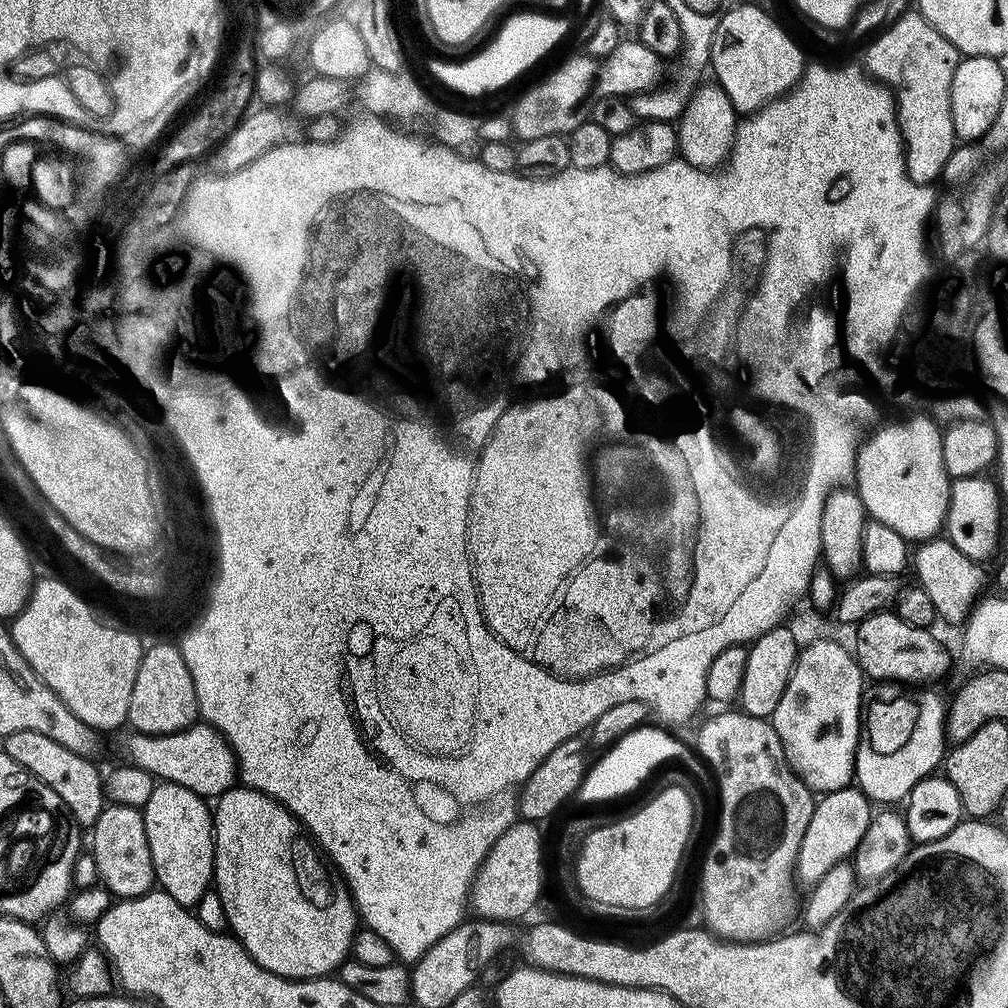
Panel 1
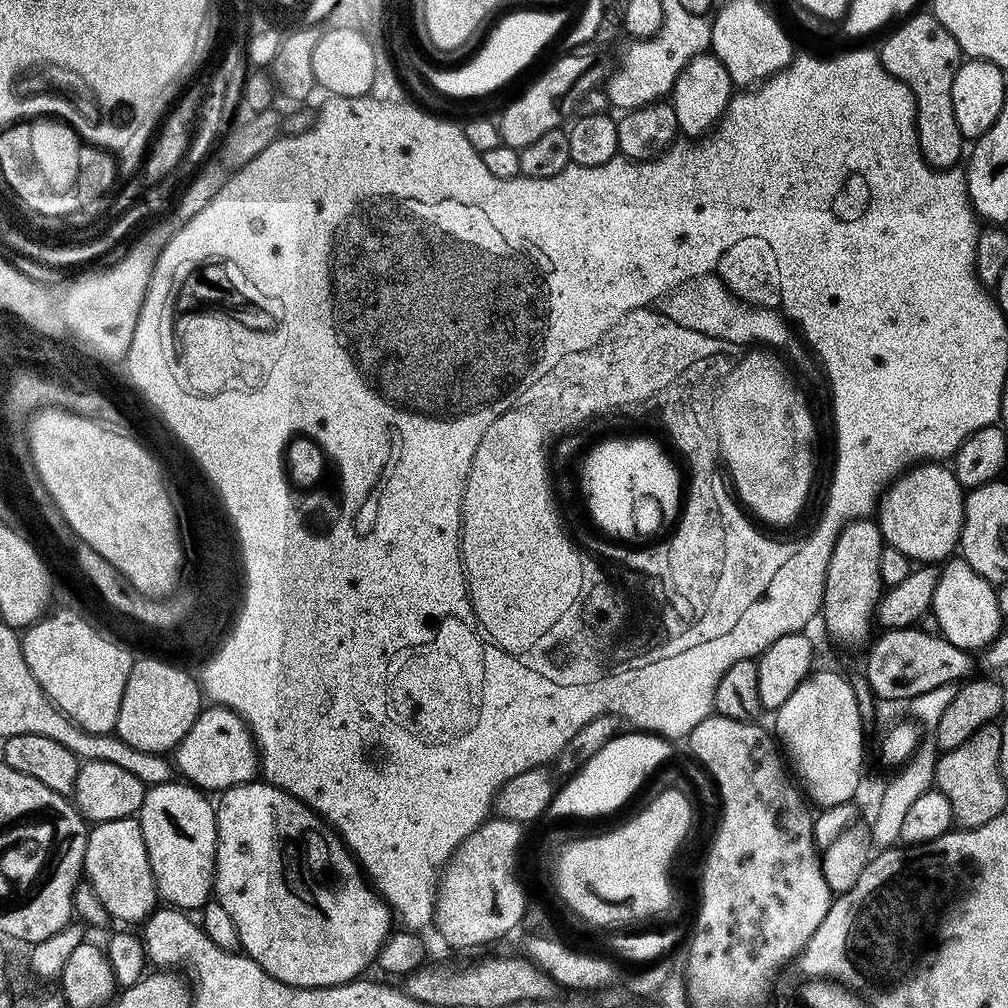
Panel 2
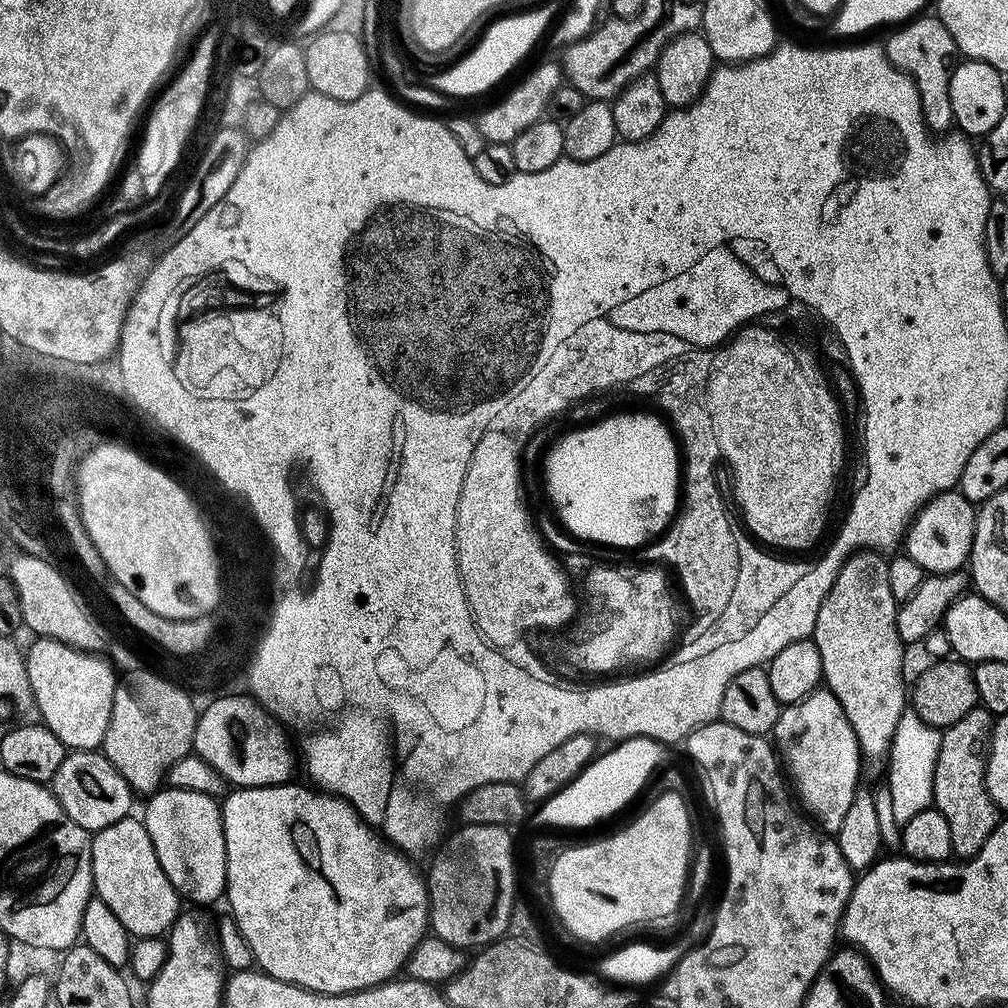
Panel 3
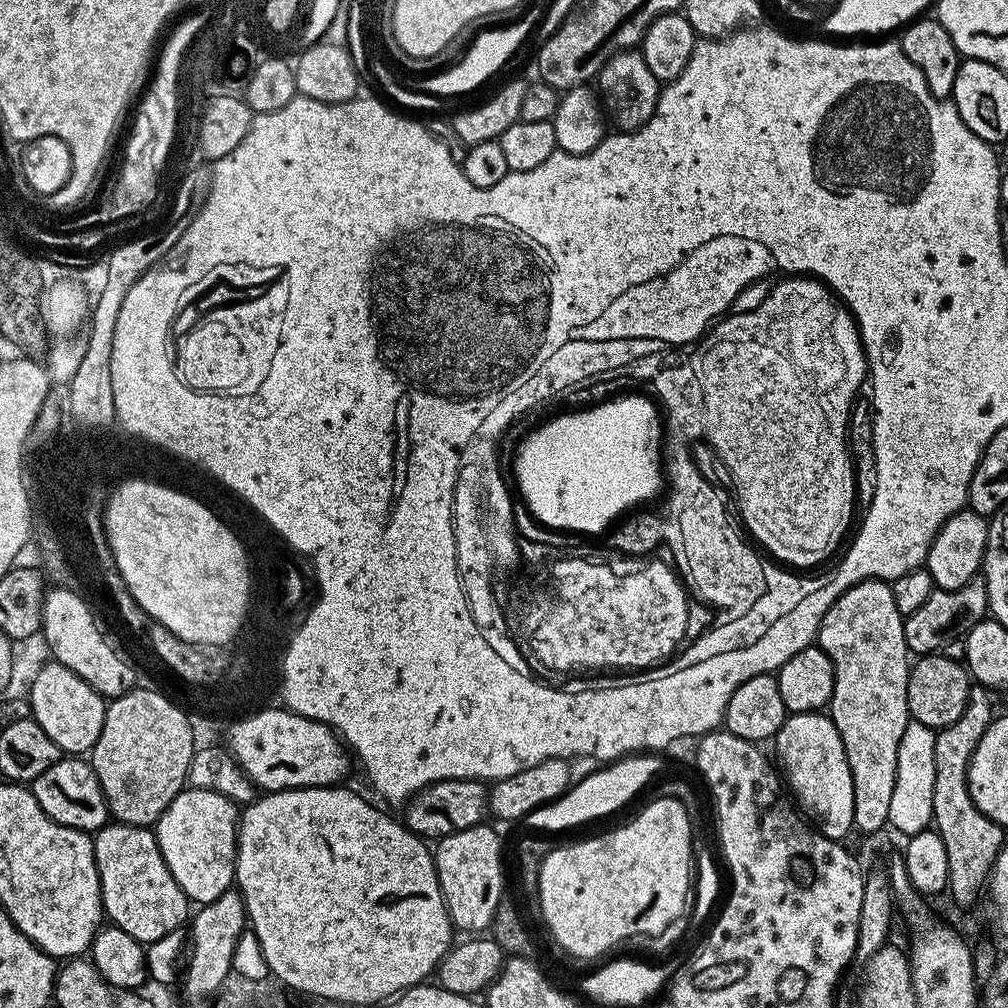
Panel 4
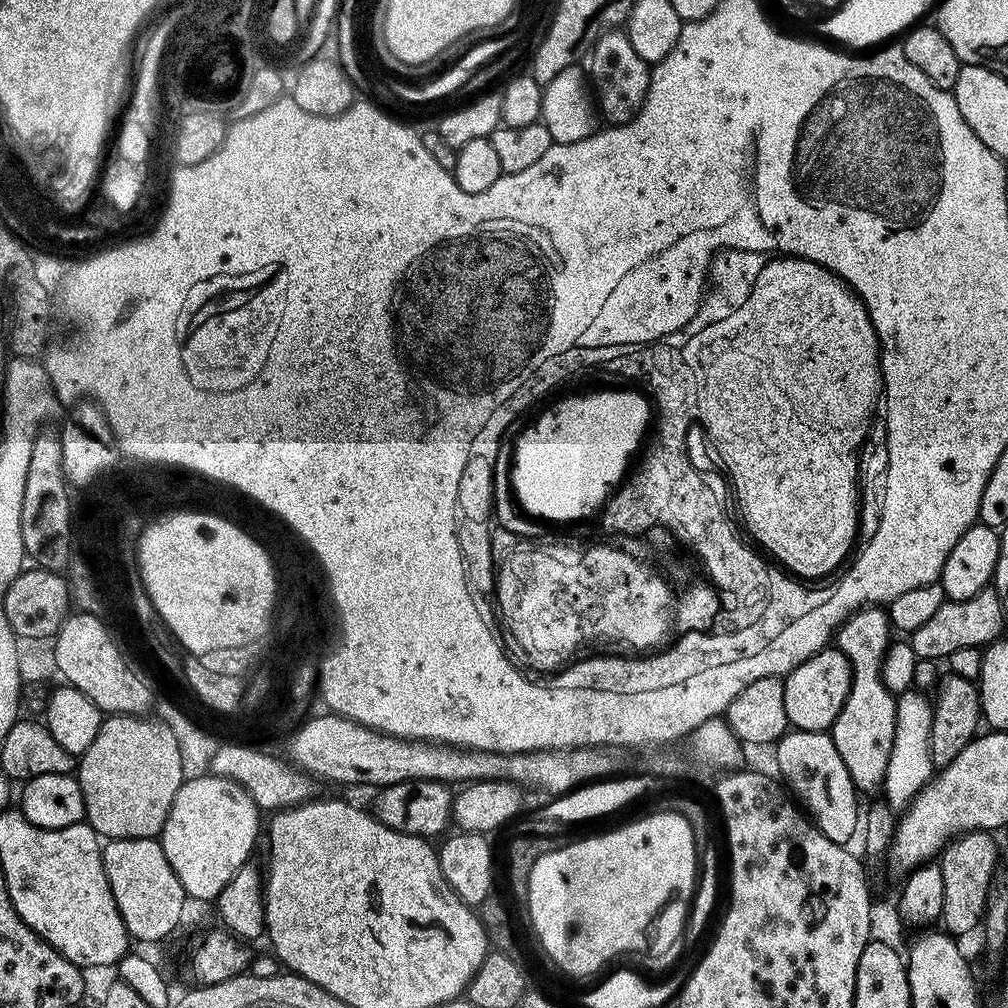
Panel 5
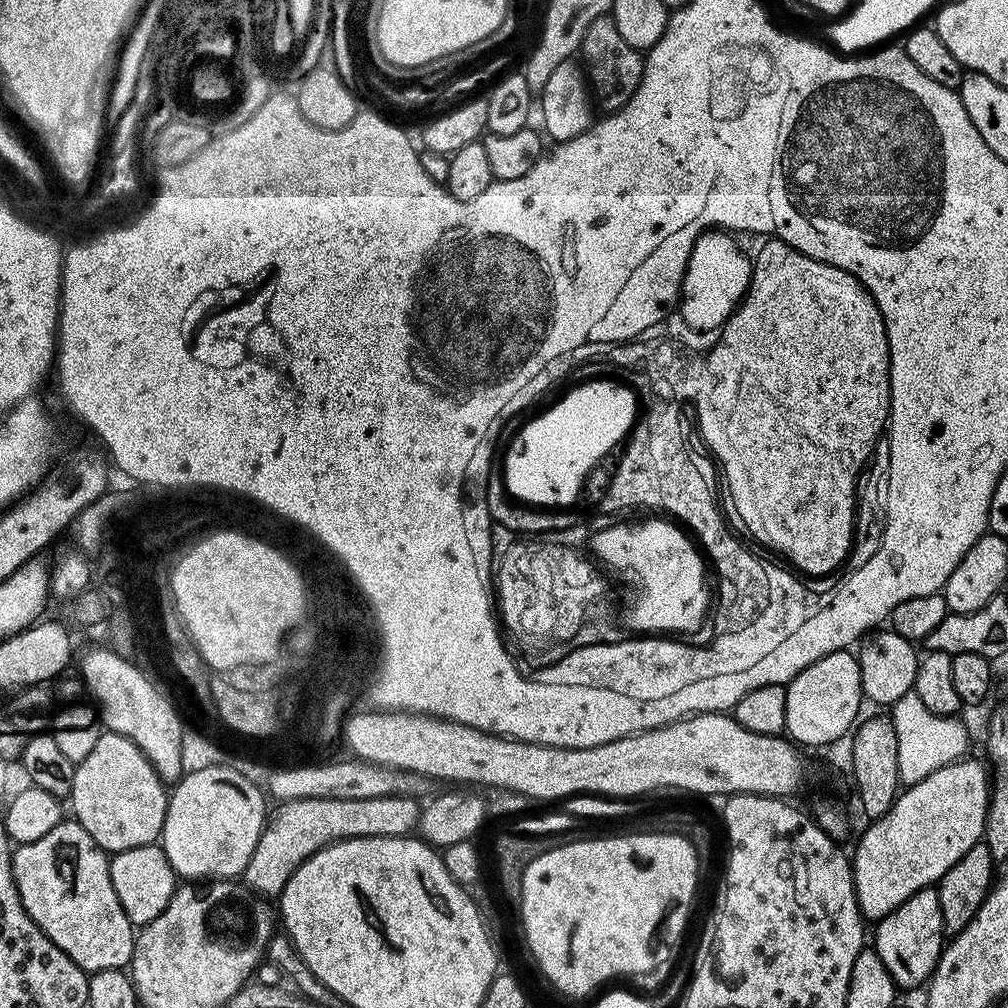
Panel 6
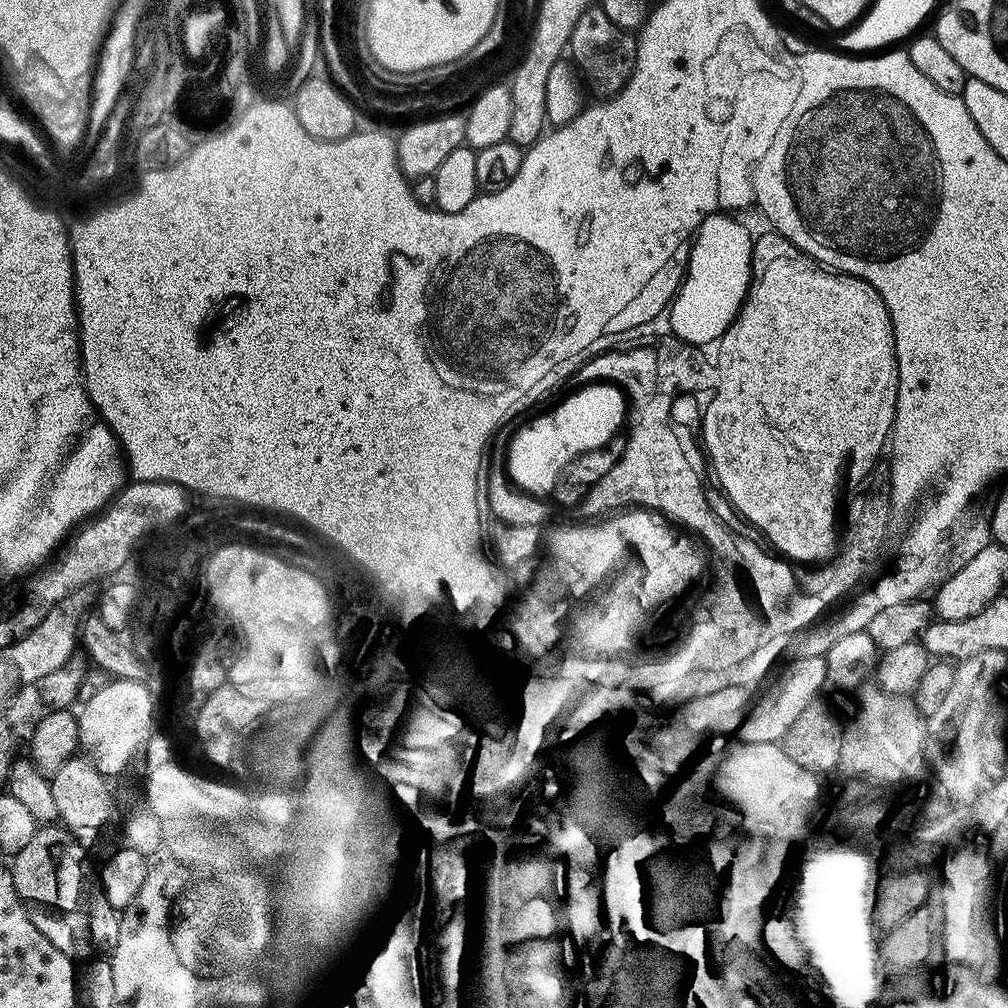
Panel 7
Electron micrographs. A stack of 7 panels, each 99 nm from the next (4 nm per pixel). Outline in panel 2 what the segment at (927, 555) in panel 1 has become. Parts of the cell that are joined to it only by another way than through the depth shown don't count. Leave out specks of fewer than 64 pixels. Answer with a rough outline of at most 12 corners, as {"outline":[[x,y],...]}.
{"outline":[[963,557],[940,568],[942,637],[986,649],[1003,629],[995,585]]}

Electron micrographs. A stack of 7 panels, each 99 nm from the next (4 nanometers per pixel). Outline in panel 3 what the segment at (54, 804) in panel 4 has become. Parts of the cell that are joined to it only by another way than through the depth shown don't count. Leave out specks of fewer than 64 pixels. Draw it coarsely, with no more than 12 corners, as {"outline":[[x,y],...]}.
{"outline":[[69,751],[52,775],[89,834],[129,819],[134,793],[103,751]]}

